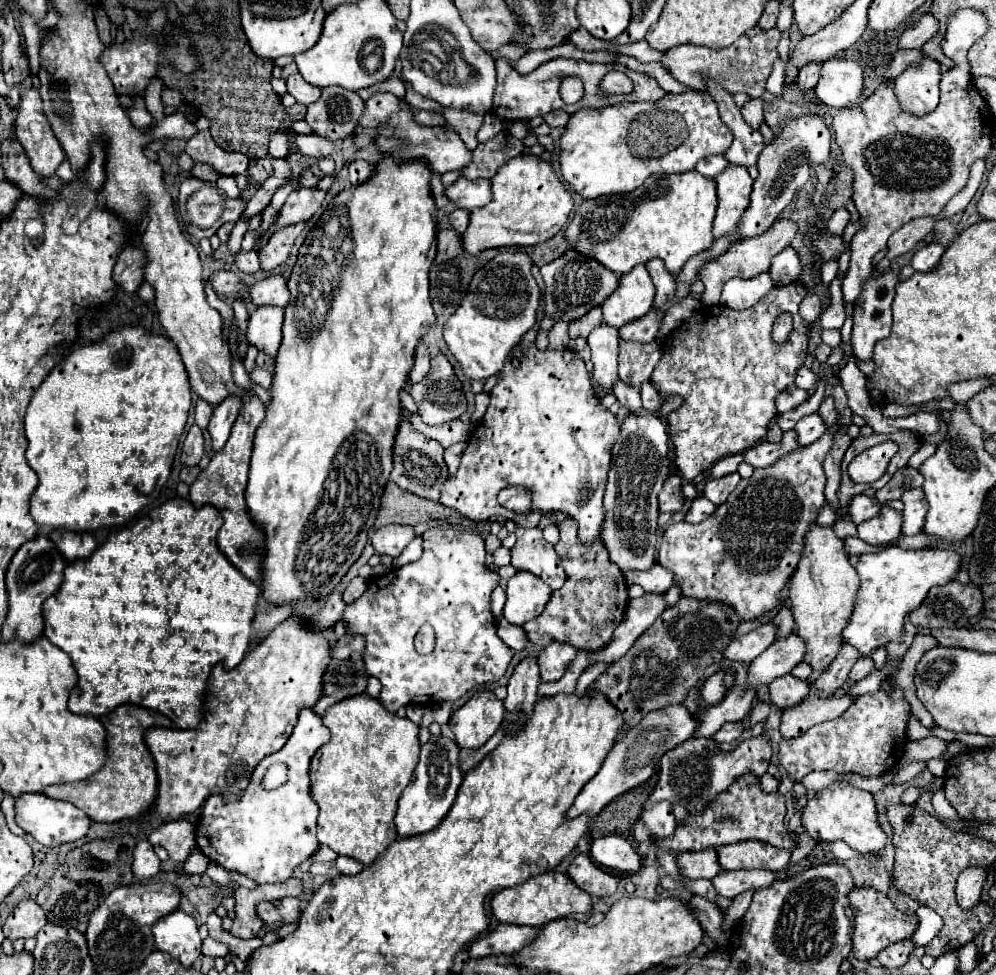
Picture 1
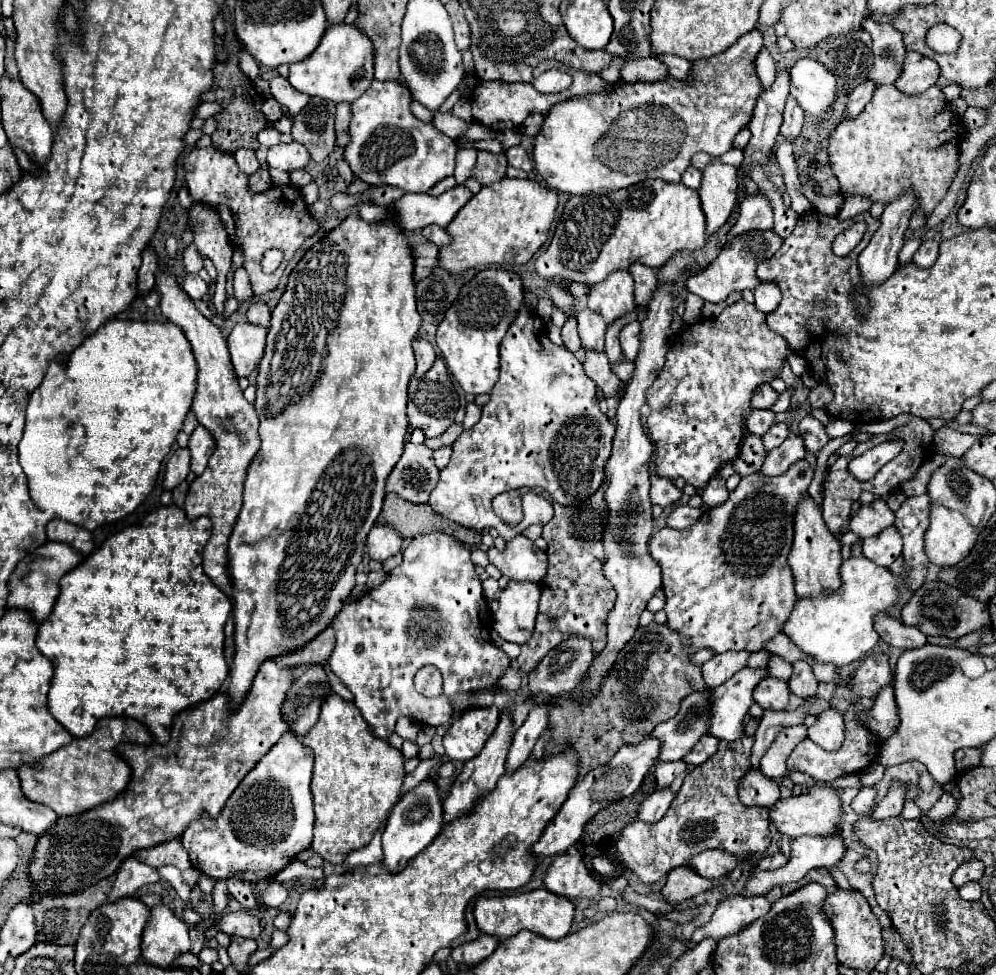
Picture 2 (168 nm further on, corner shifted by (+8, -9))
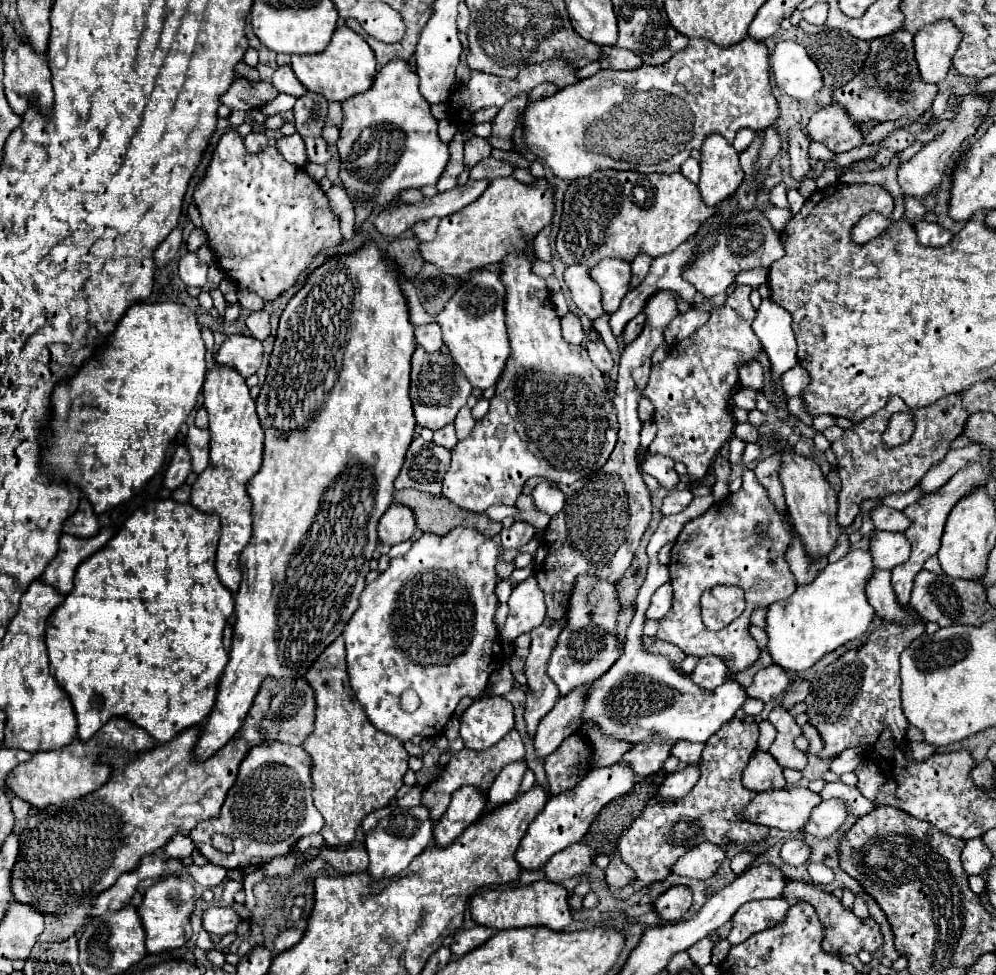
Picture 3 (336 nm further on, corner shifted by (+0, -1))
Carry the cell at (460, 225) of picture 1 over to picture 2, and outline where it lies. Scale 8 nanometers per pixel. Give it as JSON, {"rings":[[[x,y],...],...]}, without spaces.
{"rings":[[[426,226],[426,228],[422,230],[422,234],[424,234],[430,242],[434,242],[438,248],[448,246],[448,244],[452,242],[452,238],[450,238],[448,230],[446,230],[446,228],[442,228],[442,226]]]}

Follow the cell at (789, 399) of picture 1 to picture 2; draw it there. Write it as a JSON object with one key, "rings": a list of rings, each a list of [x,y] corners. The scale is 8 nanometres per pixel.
{"rings":[[[762,384],[752,396],[752,408],[762,408],[762,410],[764,408],[772,408],[776,404],[778,396],[780,394],[776,390],[772,390],[770,384]]]}

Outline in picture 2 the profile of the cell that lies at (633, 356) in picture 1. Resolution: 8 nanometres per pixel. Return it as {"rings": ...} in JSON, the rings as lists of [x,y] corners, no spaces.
{"rings":[[[624,318],[622,322],[614,322],[614,326],[608,326],[606,330],[606,356],[612,364],[620,364],[620,362],[626,362],[624,354],[622,354],[622,348],[620,348],[620,342],[618,342],[618,332],[622,330],[622,326],[626,326],[628,322],[632,320],[630,318]]]}

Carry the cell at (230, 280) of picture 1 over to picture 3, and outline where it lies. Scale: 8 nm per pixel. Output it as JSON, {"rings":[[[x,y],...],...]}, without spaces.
{"rings":[[[186,252],[178,262],[178,276],[186,286],[204,286],[206,272],[208,272],[208,264],[200,262],[192,252]]]}

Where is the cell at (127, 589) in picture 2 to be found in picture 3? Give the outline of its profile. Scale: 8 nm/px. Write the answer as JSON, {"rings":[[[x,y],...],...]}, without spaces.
{"rings":[[[172,498],[168,500],[156,500],[148,504],[146,508],[134,512],[126,524],[120,528],[120,532],[110,538],[110,542],[92,554],[86,562],[82,562],[76,570],[76,586],[70,594],[66,594],[66,600],[54,614],[50,616],[50,622],[46,626],[46,648],[48,648],[48,658],[50,658],[50,670],[54,672],[56,682],[68,692],[74,714],[78,720],[78,738],[80,740],[90,740],[110,718],[126,718],[134,722],[136,726],[144,728],[158,744],[170,742],[174,736],[184,732],[186,728],[202,724],[202,720],[208,718],[216,692],[218,692],[218,680],[224,672],[228,654],[222,646],[222,630],[226,626],[226,620],[234,612],[234,598],[226,586],[222,586],[218,574],[216,574],[216,548],[218,548],[218,538],[220,538],[220,518],[216,514],[204,514],[196,510],[192,504],[180,504]]]}

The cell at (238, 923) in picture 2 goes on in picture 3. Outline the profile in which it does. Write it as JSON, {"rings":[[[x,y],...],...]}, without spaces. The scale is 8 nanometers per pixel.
{"rings":[[[210,906],[204,910],[202,916],[202,928],[210,936],[224,936],[228,932],[234,932],[238,924],[240,924],[240,916],[232,908]]]}

